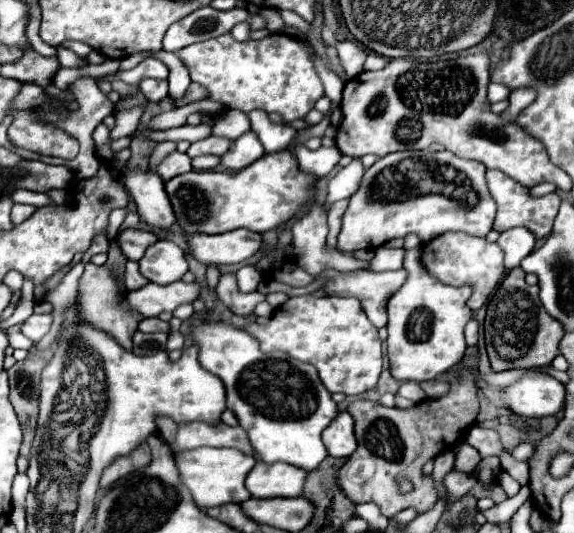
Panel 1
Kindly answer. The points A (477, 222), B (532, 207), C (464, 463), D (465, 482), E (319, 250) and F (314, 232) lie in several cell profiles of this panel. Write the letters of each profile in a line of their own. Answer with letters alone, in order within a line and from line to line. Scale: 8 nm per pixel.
A
B
C
D
E F

